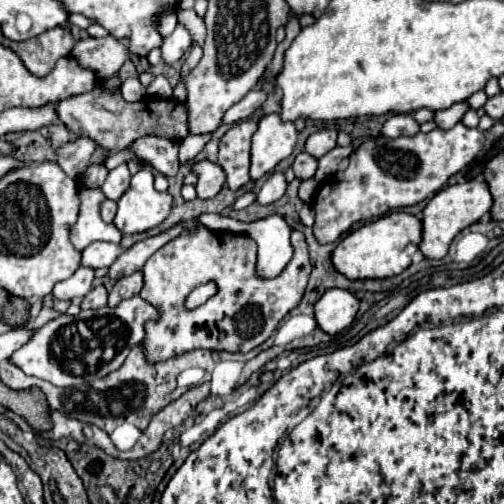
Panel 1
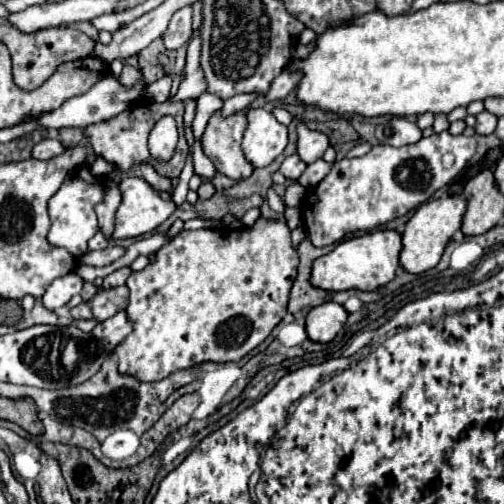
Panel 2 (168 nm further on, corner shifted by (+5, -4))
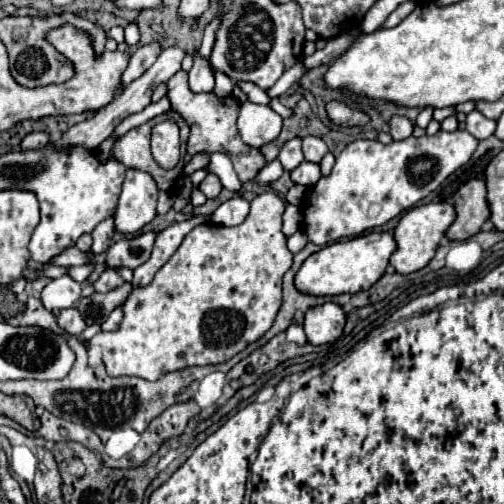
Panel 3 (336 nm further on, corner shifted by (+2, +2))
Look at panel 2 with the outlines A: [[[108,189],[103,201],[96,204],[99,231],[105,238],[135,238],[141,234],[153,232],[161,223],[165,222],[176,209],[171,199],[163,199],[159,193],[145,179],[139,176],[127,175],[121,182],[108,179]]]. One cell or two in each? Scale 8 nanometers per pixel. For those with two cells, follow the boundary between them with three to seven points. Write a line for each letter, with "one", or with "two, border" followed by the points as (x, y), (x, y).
A: two, border (118, 183), (120, 201), (115, 213), (112, 236)

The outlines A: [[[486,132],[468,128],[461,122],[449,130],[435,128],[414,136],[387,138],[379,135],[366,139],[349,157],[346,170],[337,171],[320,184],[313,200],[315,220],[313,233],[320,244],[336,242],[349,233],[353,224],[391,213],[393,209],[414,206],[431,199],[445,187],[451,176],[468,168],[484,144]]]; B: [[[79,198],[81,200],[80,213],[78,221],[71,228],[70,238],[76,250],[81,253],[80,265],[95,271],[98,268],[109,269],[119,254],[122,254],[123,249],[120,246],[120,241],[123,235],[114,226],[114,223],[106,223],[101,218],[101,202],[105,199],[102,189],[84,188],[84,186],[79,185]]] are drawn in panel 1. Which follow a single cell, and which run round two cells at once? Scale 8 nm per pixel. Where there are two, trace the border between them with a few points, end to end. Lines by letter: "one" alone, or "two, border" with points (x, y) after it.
A: one
B: two, border (119, 244), (104, 240), (92, 241), (80, 252)

